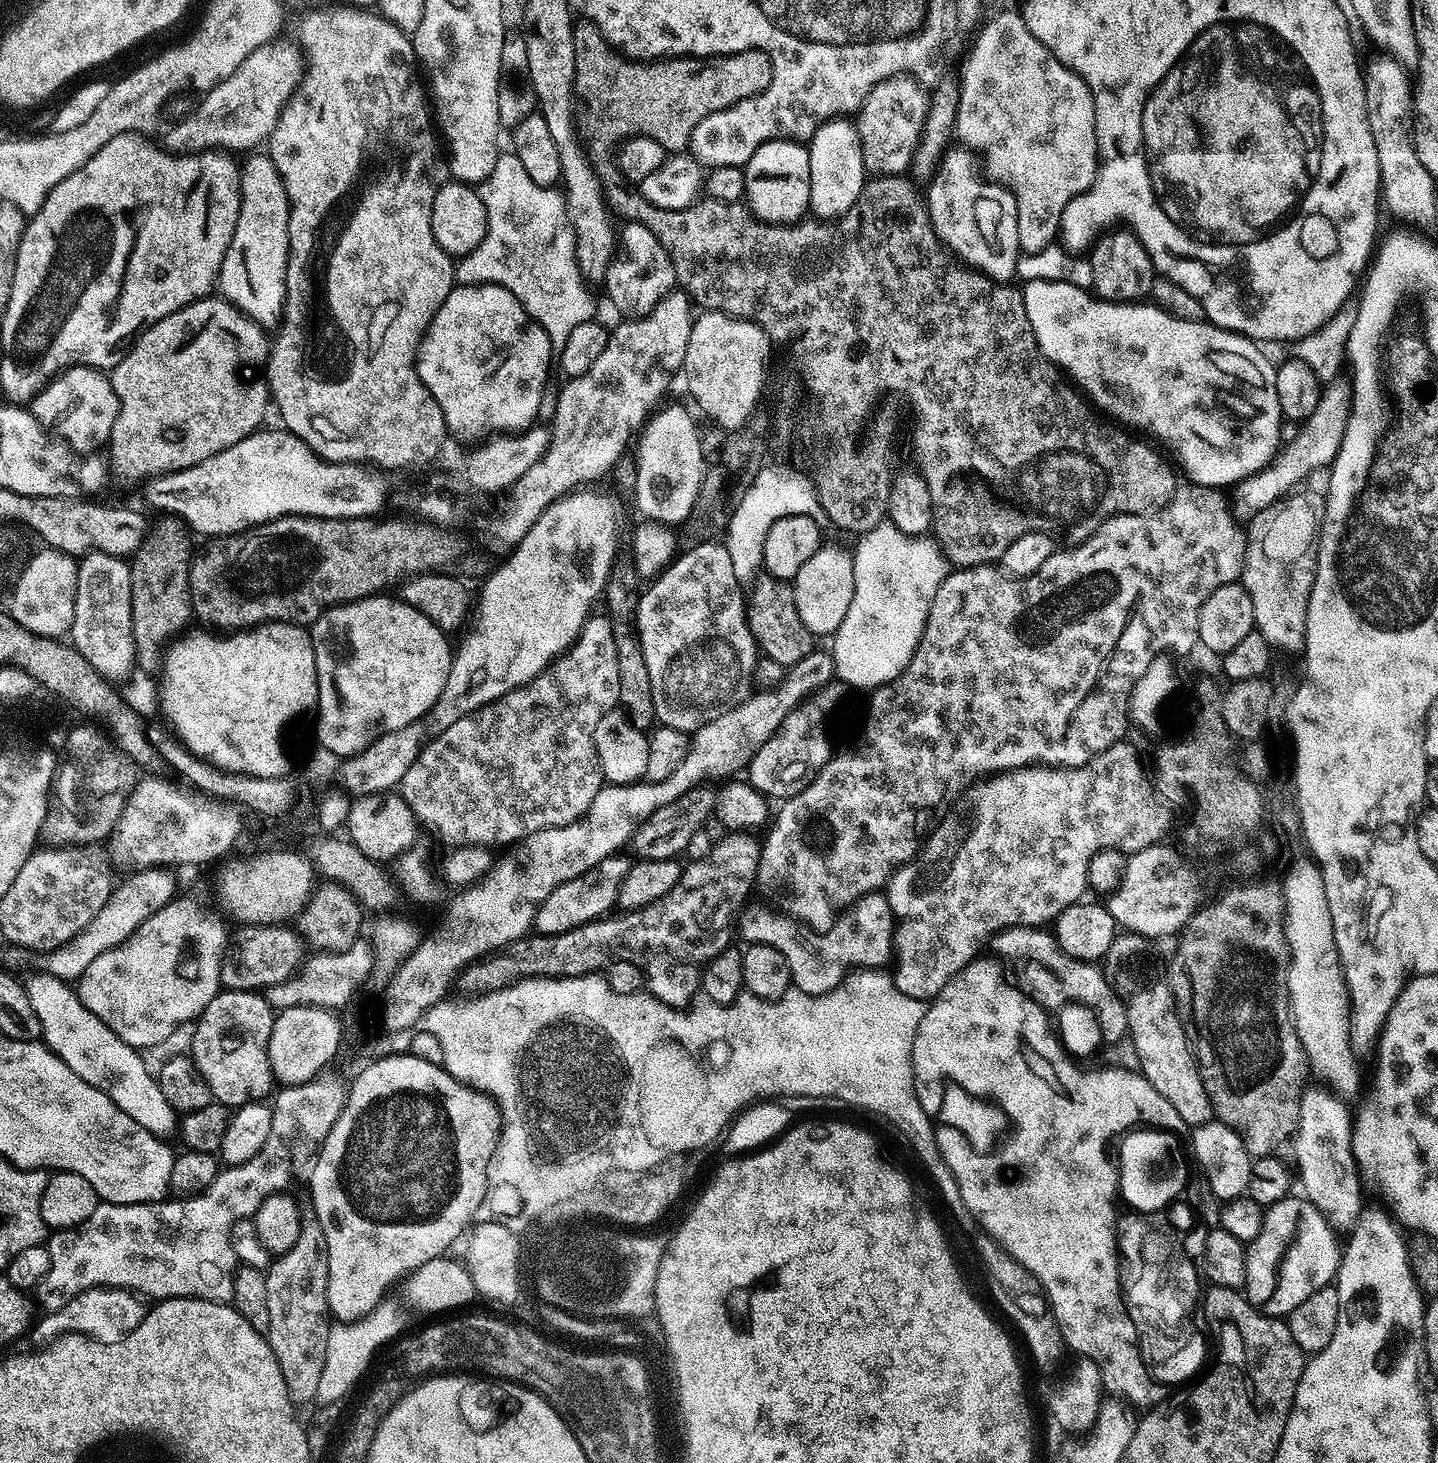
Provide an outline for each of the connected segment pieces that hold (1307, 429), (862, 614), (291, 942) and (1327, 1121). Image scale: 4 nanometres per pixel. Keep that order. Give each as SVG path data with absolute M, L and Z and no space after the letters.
M1348 378L1329 380L1323 385L1318 406L1309 414L1308 419L1300 426L1298 438L1285 443L1276 459L1260 472L1247 476L1245 480L1235 485L1230 496L1230 506L1241 521L1251 521L1266 506L1281 499L1293 490L1299 489L1300 484L1311 472L1319 468L1327 469L1335 460L1338 450L1342 446L1342 438L1346 434L1346 422L1352 413L1352 382Z
M885 522L863 533L856 548L853 549L854 562L854 598L850 598L850 610L842 618L842 626L831 637L830 651L836 667L837 681L854 688L871 690L893 680L906 670L914 650L920 645L920 639L934 602L938 586L948 577L950 565L939 543L929 535L910 536L900 531L891 522Z
M245 924L228 938L228 947L220 963L220 982L230 992L267 990L278 982L286 982L306 959L305 941L299 931L279 924Z
M1312 1090L1305 1091L1303 1099L1300 1100L1300 1125L1296 1128L1296 1135L1294 1137L1294 1145L1296 1144L1296 1162L1300 1166L1300 1176L1298 1172L1298 1184L1301 1184L1303 1195L1317 1208L1321 1214L1326 1218L1326 1222L1337 1233L1347 1233L1356 1227L1356 1224L1360 1221L1360 1214L1365 1207L1366 1201L1360 1197L1360 1184L1362 1185L1362 1173L1359 1168L1356 1167L1356 1159L1352 1153L1352 1122L1354 1119L1353 1113L1350 1111L1349 1105L1345 1101L1341 1100L1339 1096L1333 1094L1328 1090L1320 1090L1324 1092L1312 1092Z

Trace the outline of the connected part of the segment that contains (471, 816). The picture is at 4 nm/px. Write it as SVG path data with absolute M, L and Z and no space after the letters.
M602 614L589 615L584 622L584 628L580 631L580 637L576 643L564 653L563 656L556 657L543 672L539 672L529 684L523 684L520 688L510 690L505 696L498 698L478 709L477 712L471 712L466 718L458 718L454 726L449 726L447 730L442 730L438 738L434 738L425 744L424 749L418 754L414 766L406 770L402 782L398 786L398 791L404 797L405 802L410 806L410 810L416 815L417 821L430 824L445 840L456 848L471 848L473 846L487 849L488 844L504 844L511 846L518 840L525 840L530 834L534 834L543 828L557 828L566 826L570 822L580 819L590 810L590 802L594 802L594 794L605 787L606 781L600 763L598 754L594 746L594 726L598 726L598 718L606 714L610 709L620 704L619 694L619 658L615 648L615 636L612 633L612 624L609 617Z

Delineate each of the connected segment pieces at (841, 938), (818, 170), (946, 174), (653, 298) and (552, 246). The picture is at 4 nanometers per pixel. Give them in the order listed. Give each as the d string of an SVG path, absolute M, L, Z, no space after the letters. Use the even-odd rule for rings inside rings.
M883 891L867 892L847 910L841 911L829 932L815 932L796 917L789 916L767 903L751 904L739 913L739 939L741 936L748 944L774 946L774 950L778 950L778 954L788 960L793 985L811 996L836 988L849 970L880 970L885 967L887 960L889 963L893 959L896 920L888 905L888 897Z
M830 119L817 129L811 140L807 141L806 147L810 158L808 207L813 217L831 222L847 214L866 183L858 130L851 119Z
M963 146L949 147L945 152L940 165L936 167L930 183L927 185L926 203L928 205L928 217L932 223L932 229L936 231L940 243L967 267L974 268L984 273L991 280L1008 282L1016 276L1016 263L1020 261L1021 250L1018 242L1018 210L1011 192L1002 184L997 184L983 175L976 176L978 162Z
M628 222L623 227L618 232L618 248L622 254L617 255L606 270L602 287L608 291L609 302L621 312L621 317L635 318L650 314L650 310L677 287L677 282L672 260L662 242L641 224Z
M502 154L494 162L494 170L478 186L480 198L485 204L488 228L481 244L466 256L459 257L454 268L454 280L462 284L500 284L522 302L522 306L533 320L546 330L553 349L566 346L570 334L582 322L593 319L596 313L596 300L580 266L576 260L576 231L568 218L568 202L559 187L543 188L526 174L526 166L514 154Z

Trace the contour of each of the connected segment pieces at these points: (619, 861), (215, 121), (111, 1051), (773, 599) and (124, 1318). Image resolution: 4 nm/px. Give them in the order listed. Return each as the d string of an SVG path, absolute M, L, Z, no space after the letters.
M624 854L608 856L602 862L598 862L598 866L586 870L586 874L578 874L578 878L562 882L562 886L554 889L535 909L535 931L541 936L557 936L566 930L581 928L592 920L607 917L613 911L611 908L617 907L620 887L630 867L629 857L625 856Z
M269 42L222 82L203 93L200 105L185 120L180 120L162 139L163 147L174 154L195 154L209 150L233 150L263 145L274 130L288 99L296 92L305 63L295 43Z
M38 972L25 983L27 997L37 1014L43 1043L84 1082L107 1093L124 1114L129 1114L143 1129L155 1136L175 1135L180 1116L170 1106L157 1077L150 1074L137 1049L118 1038L100 1018L86 1010L79 993L67 982L45 972Z
M769 574L759 577L751 585L750 595L746 600L748 625L756 640L757 649L763 655L774 658L774 662L791 666L802 662L806 654L814 651L814 637L806 626L802 626L802 618L798 618L798 606L794 606L792 585L786 580L776 580Z
M91 1288L76 1295L56 1312L45 1313L43 1319L31 1327L28 1338L34 1342L33 1345L43 1346L66 1333L82 1333L100 1342L113 1344L126 1339L139 1326L145 1311L145 1301L127 1288Z

